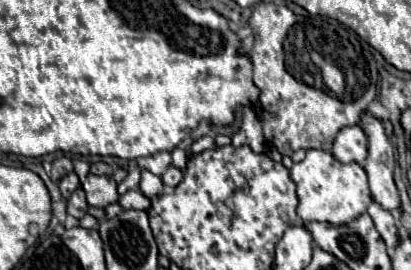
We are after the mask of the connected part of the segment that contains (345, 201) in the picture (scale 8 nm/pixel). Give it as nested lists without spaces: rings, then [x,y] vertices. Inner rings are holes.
[[[322,149],[306,151],[306,159],[294,163],[290,169],[290,177],[296,183],[298,191],[298,217],[304,223],[326,221],[330,225],[344,225],[366,213],[368,203],[372,201],[366,171],[358,163],[340,163],[332,153]]]

